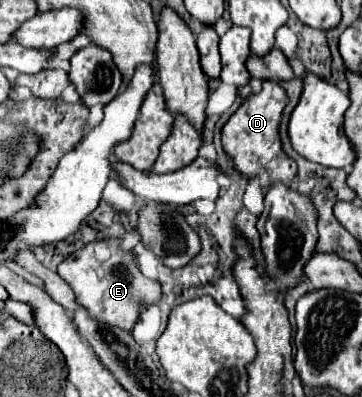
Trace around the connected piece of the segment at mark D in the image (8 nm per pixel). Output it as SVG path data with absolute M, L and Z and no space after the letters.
M264 80L262 90L258 94L250 94L222 128L222 144L228 156L234 160L236 170L240 170L246 178L260 178L262 188L270 188L276 182L292 184L296 176L296 164L282 150L278 132L286 100L286 90L278 82Z

